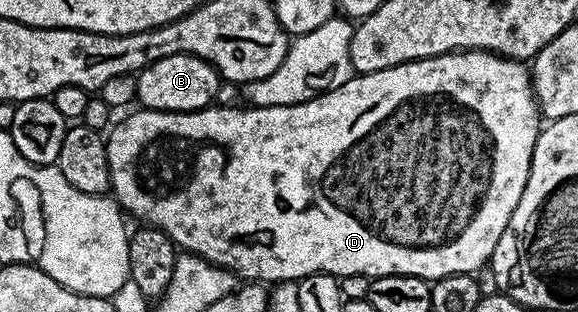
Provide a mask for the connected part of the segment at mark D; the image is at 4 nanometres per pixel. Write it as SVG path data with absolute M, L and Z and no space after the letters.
M456 50L452 54L437 54L431 58L421 58L415 62L405 62L392 68L384 68L380 72L371 74L358 74L350 78L340 88L329 90L323 94L317 94L312 100L292 104L291 106L252 106L243 105L243 110L238 106L218 106L211 104L204 110L148 110L138 108L135 114L130 114L118 127L115 125L109 131L105 139L106 144L106 167L110 169L110 190L113 197L123 211L131 218L139 218L139 223L147 227L163 230L169 238L174 241L175 247L186 252L199 254L204 260L212 264L222 266L226 270L231 270L235 276L242 280L261 280L266 284L277 284L281 282L291 282L301 280L310 274L332 274L339 279L347 278L353 274L362 274L366 278L383 278L389 274L407 274L417 278L427 280L437 280L444 276L453 274L474 274L489 263L490 257L494 255L496 244L508 228L508 220L512 212L516 212L516 204L520 204L520 196L524 196L524 184L528 184L530 175L530 161L534 155L534 145L538 139L540 129L540 113L538 103L535 101L534 90L531 86L531 71L527 69L521 61L504 58L501 54L492 54L488 50Z

